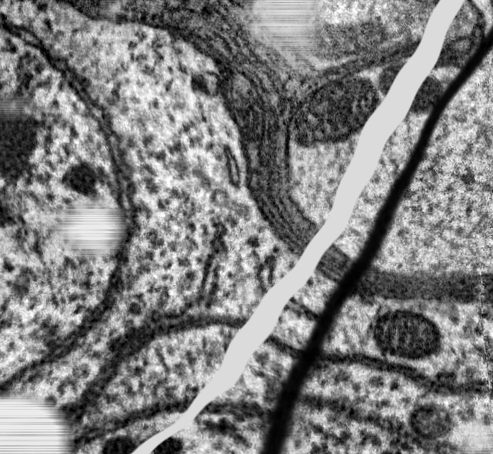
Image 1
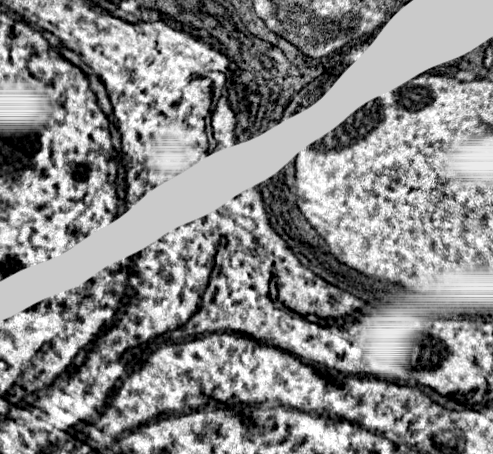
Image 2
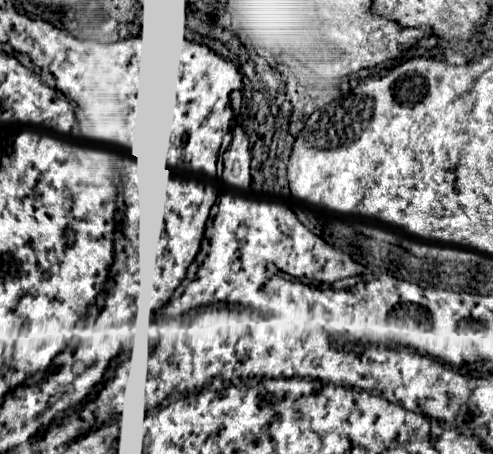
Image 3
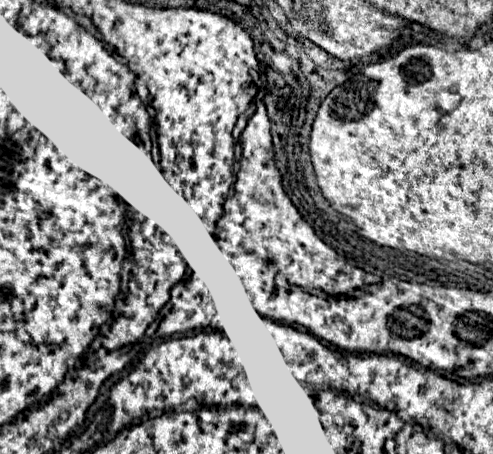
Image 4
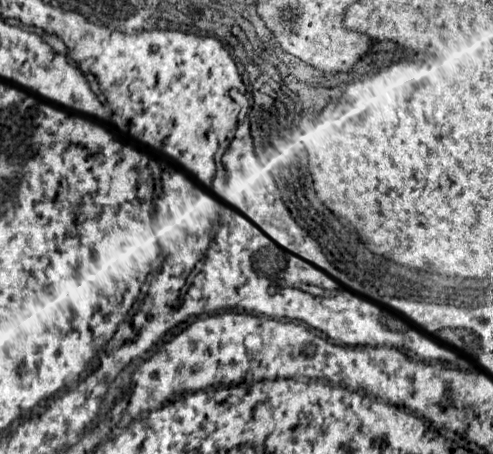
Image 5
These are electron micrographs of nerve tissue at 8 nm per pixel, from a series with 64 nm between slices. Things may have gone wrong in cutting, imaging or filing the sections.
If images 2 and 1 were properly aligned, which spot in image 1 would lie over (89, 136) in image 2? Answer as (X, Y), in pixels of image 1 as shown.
(89, 140)

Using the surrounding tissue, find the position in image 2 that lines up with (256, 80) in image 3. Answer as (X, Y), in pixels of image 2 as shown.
(250, 61)

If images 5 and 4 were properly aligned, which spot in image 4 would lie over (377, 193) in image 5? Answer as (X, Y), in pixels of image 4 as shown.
(385, 182)

